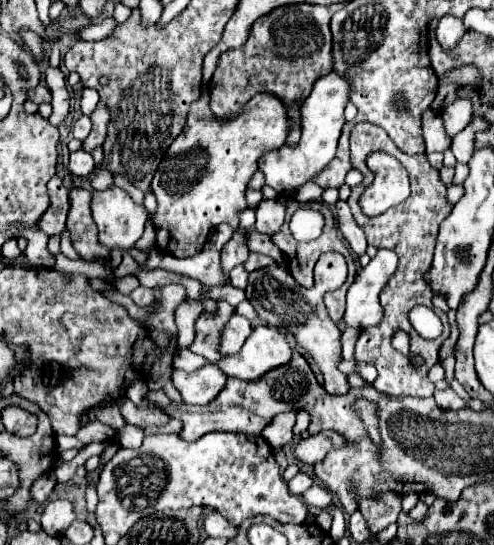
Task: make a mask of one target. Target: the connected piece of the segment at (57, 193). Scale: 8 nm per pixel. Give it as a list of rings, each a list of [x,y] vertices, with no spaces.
[[[53,176],[47,184],[49,188],[49,198],[51,198],[51,206],[49,210],[43,214],[39,228],[53,236],[53,234],[61,234],[61,230],[66,227],[67,215],[69,212],[69,190],[63,185],[59,176]]]

